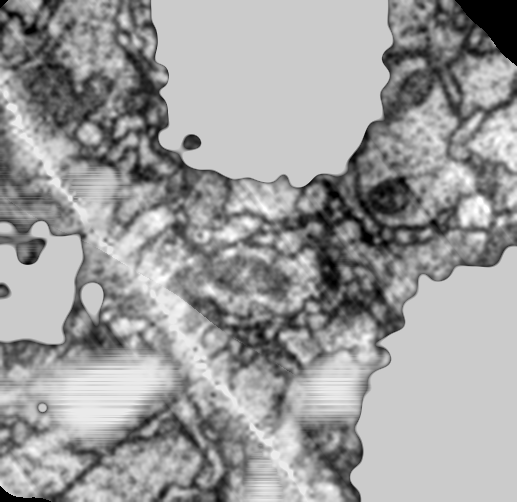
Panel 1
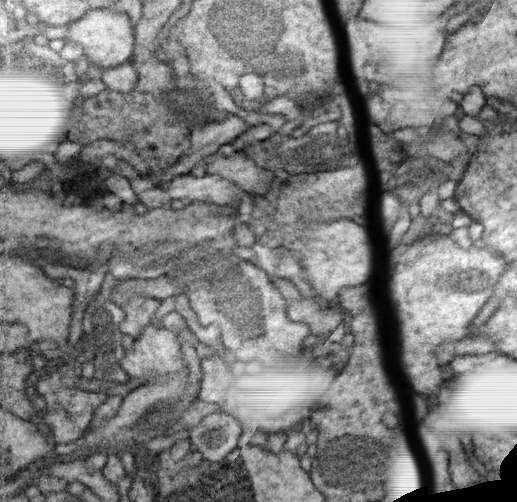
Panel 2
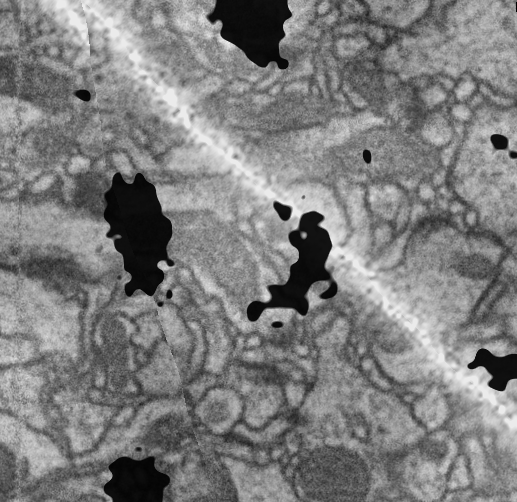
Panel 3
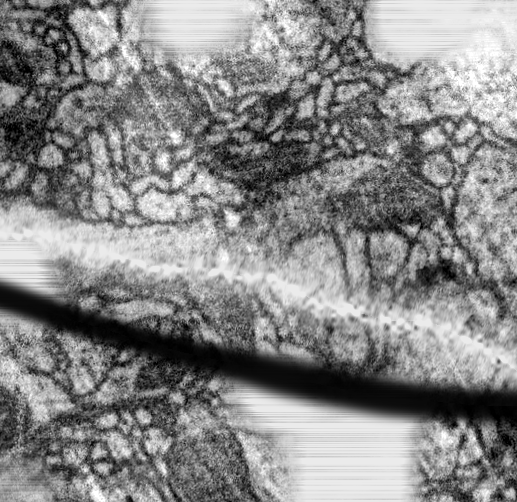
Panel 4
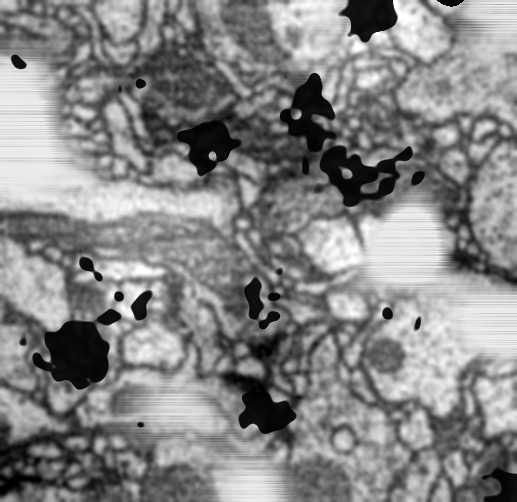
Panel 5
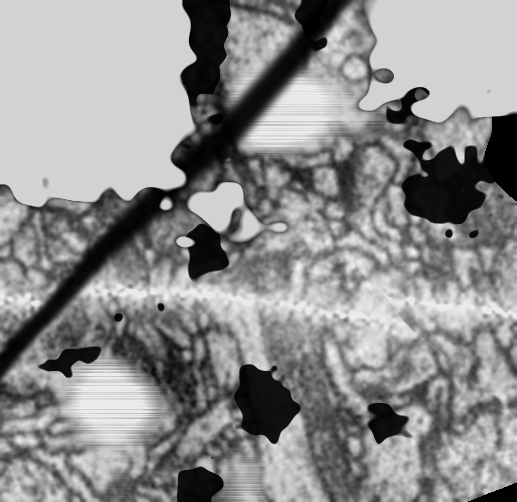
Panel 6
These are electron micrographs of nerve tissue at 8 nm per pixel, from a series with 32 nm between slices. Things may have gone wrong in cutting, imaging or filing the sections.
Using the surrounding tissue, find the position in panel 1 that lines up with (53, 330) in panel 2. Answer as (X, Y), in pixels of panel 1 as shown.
(194, 467)

